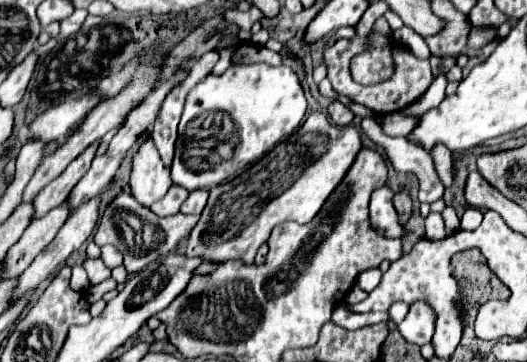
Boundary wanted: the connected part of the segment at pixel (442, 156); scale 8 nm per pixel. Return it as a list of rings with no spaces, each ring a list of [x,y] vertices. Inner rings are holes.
[[[437,145],[431,153],[433,161],[435,161],[435,171],[439,175],[439,179],[443,181],[445,187],[451,187],[453,177],[451,177],[451,169],[453,169],[453,153],[445,147],[445,145]]]

